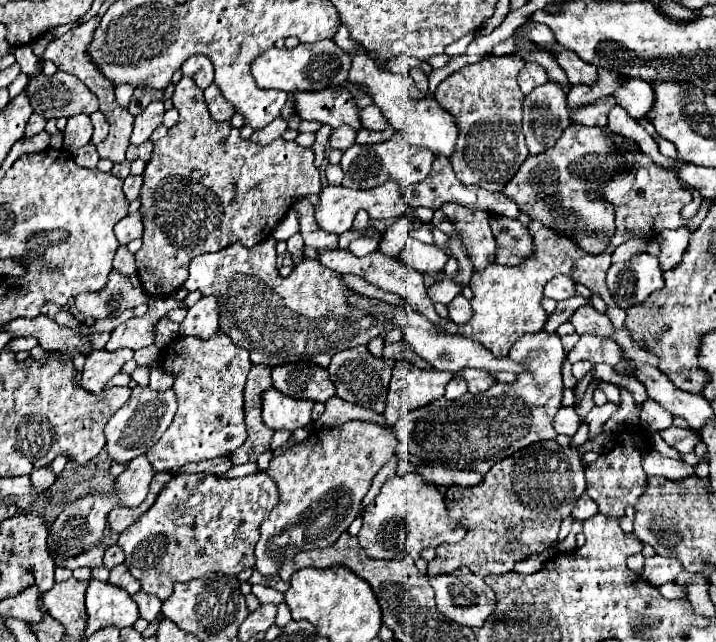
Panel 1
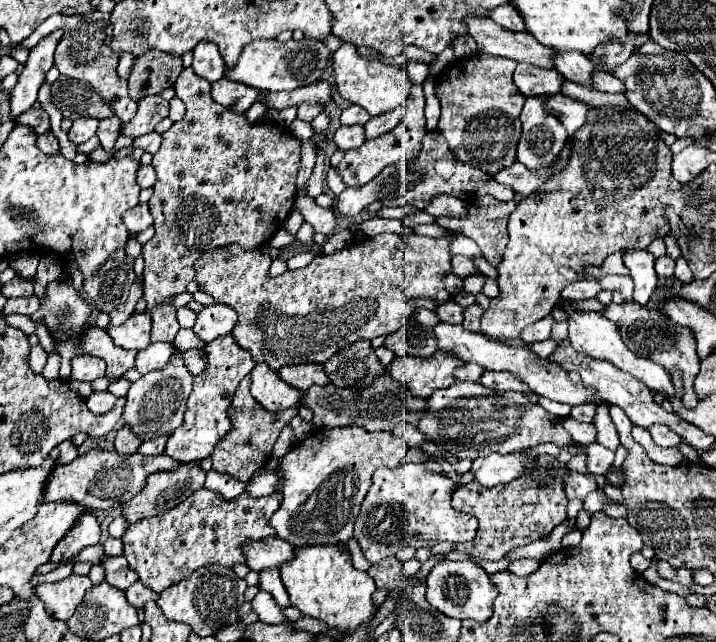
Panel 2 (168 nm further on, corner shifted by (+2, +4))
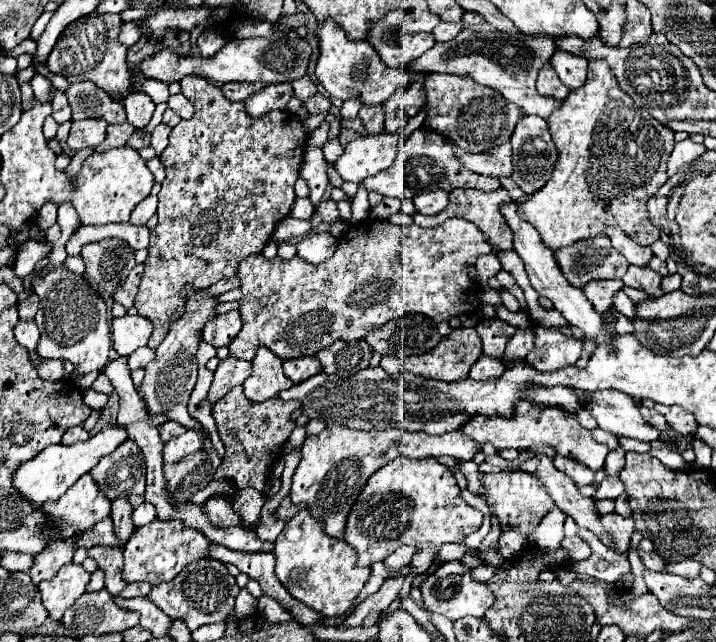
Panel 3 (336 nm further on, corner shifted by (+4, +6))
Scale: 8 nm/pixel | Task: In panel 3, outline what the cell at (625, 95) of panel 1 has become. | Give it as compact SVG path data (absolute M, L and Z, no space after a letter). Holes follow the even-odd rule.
M556 51L550 59L552 67L556 69L560 81L568 87L568 89L578 89L584 85L586 81L586 71L588 71L588 59L580 57L580 55L572 55L572 53L562 53Z

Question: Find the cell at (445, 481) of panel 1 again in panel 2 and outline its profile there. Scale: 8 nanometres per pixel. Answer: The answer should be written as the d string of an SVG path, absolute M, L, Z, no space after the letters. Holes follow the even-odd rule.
M516 453L510 455L488 455L472 461L470 473L474 475L474 481L484 487L494 487L500 483L510 483L512 479L520 477L524 469L524 463L518 459Z

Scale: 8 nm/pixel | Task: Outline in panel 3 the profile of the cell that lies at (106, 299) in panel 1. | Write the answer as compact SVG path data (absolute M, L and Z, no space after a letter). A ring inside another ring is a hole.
M124 239L86 243L80 255L86 265L86 279L102 297L110 297L136 265L134 249Z

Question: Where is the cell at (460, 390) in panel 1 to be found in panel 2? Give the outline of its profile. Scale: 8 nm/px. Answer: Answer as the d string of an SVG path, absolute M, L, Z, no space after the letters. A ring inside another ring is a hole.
M464 363L462 367L458 367L458 371L454 371L454 377L456 377L456 381L476 383L480 379L482 371L484 371L484 367L478 367L476 363Z

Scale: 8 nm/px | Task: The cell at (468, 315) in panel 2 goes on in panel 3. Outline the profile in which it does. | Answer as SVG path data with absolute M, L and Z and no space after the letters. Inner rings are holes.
M474 327L454 329L432 351L410 355L404 359L404 369L410 373L440 379L460 381L468 377L468 369L482 355L482 341Z

